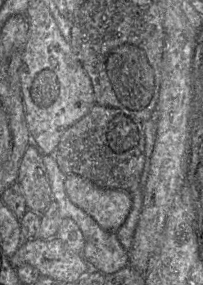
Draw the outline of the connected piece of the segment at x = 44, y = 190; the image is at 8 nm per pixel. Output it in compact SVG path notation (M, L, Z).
M31 144L22 158L17 178L28 210L43 215L53 200L42 153Z

